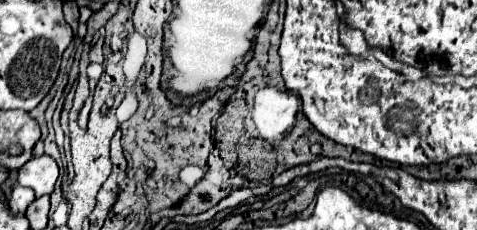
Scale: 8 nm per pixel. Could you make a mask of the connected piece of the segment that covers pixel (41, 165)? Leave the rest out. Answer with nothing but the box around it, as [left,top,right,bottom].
[18,157,58,197]

